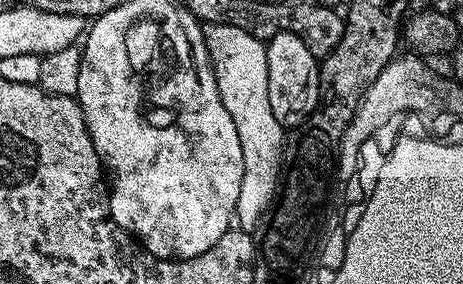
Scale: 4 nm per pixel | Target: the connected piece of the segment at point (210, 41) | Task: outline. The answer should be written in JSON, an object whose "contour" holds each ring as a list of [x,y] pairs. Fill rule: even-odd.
{"contour":[[[204,24],[202,29],[203,45],[211,56],[209,68],[215,74],[219,98],[225,111],[229,111],[241,139],[243,178],[241,195],[237,195],[235,208],[237,225],[244,231],[251,231],[264,220],[267,210],[272,208],[281,185],[279,156],[283,153],[285,130],[277,123],[277,118],[269,107],[267,47],[264,42],[249,35],[249,31],[241,31],[241,27]]]}

